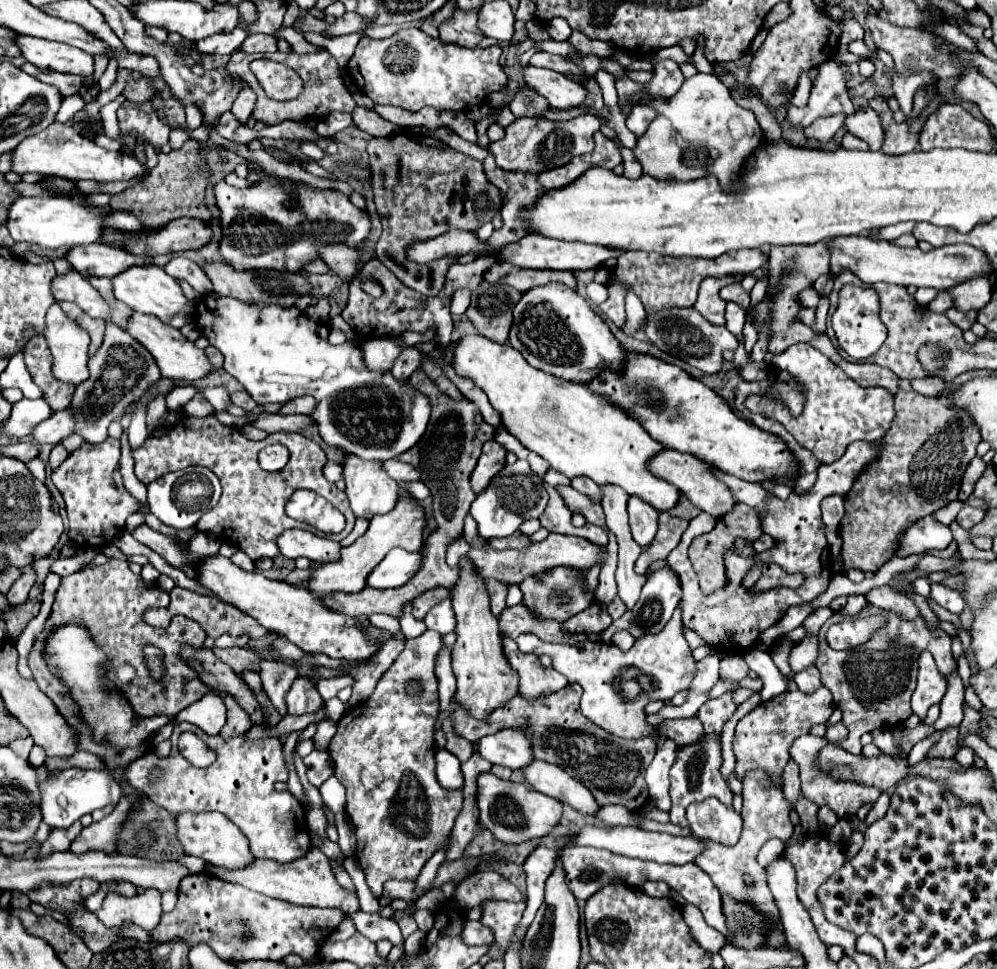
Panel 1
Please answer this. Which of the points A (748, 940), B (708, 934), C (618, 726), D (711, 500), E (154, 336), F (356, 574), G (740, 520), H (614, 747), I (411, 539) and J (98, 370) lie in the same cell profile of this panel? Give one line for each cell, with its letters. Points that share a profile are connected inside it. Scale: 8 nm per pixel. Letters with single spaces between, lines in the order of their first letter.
A
B
C
D
E
F I
G
H
J

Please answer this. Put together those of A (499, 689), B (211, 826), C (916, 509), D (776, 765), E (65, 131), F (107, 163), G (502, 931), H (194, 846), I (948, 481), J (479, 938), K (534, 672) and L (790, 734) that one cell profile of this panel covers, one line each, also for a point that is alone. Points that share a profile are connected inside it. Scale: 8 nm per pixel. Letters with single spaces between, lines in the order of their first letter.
A
B H
C I
D L
E F
G
J
K

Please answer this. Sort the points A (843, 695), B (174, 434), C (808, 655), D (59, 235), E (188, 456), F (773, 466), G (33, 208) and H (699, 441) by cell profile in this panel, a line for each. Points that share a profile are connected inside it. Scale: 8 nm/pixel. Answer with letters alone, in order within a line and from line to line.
A
B E
C
D G
F H

